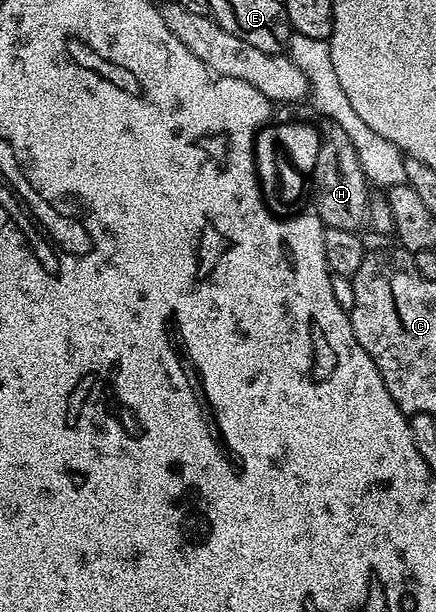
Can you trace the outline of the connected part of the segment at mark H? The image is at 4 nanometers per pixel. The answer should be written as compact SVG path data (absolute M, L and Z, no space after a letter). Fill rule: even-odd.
M322 119L317 124L319 134L322 136L322 144L320 145L320 153L316 160L316 167L312 174L314 180L314 207L317 217L322 226L332 229L344 229L345 231L361 232L363 225L367 222L370 214L370 206L372 202L371 184L366 181L366 174L360 165L360 157L356 157L356 149L352 149L352 141L348 141L348 133L344 133L344 129L340 129L340 125L336 125L336 121L331 119Z

